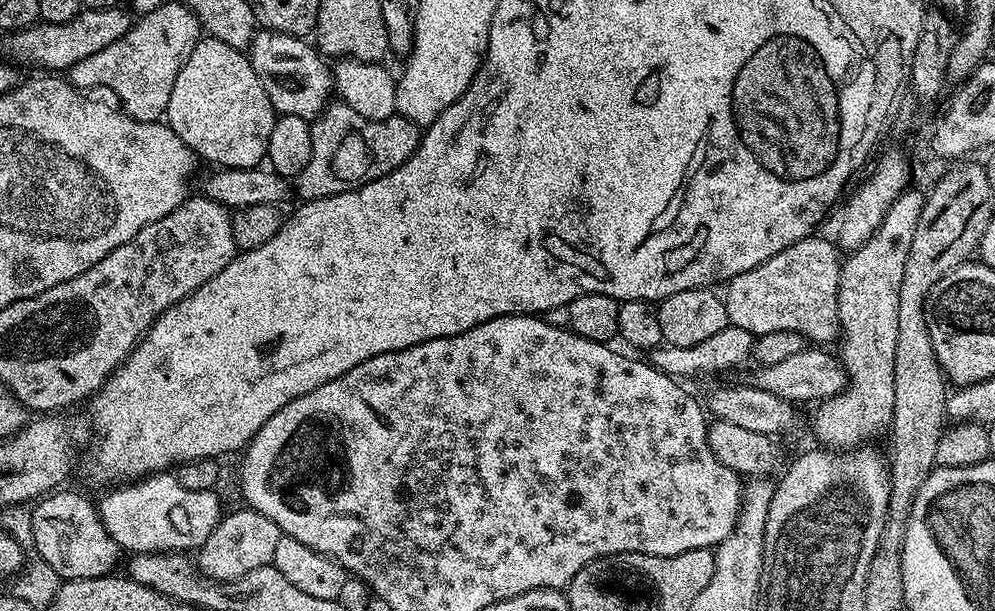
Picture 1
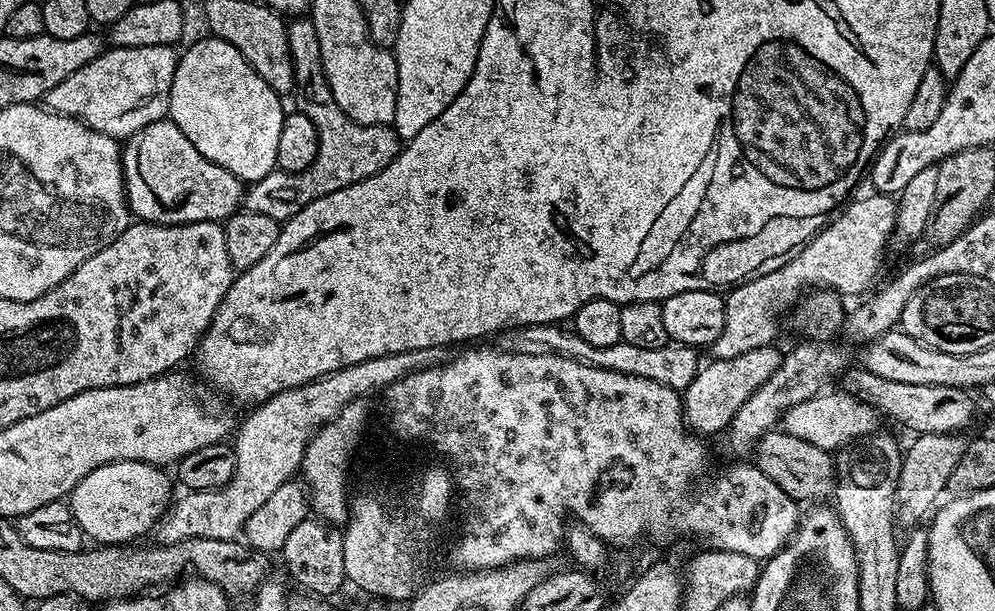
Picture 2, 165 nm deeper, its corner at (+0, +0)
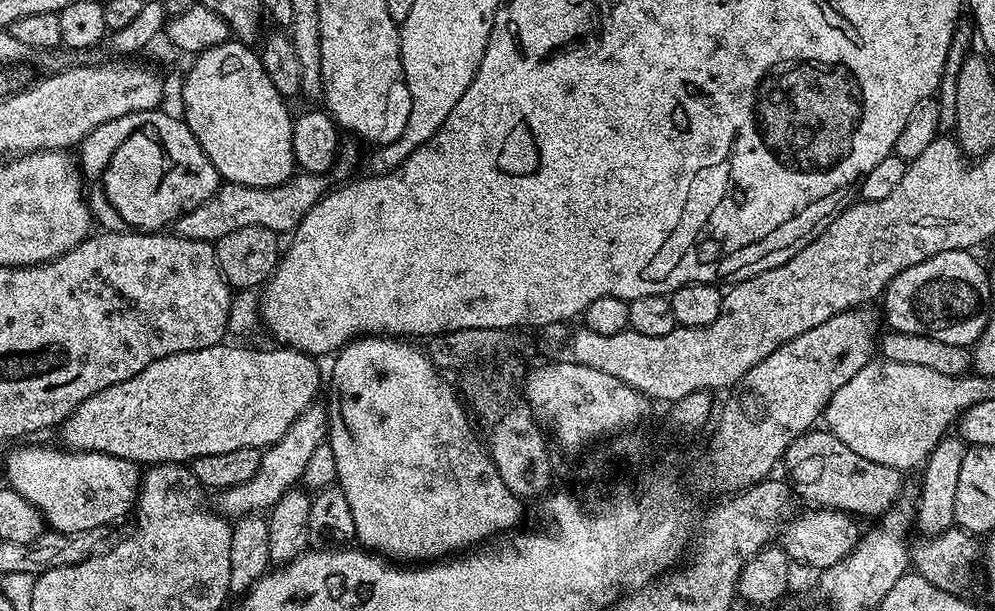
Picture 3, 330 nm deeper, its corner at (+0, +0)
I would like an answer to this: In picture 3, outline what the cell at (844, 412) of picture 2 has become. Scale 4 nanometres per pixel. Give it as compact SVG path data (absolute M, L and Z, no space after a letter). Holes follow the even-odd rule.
M869 362L865 368L858 370L858 374L854 374L854 378L850 378L850 382L846 382L846 386L842 386L842 390L838 390L838 394L834 394L830 398L830 402L824 407L822 413L822 420L828 423L828 428L831 439L835 443L840 444L842 447L846 447L852 451L856 456L866 458L870 462L875 464L885 464L887 468L897 468L899 470L906 470L906 468L912 467L914 464L921 465L934 451L935 446L940 440L946 436L944 431L948 423L955 421L959 417L960 413L964 411L965 407L973 403L974 397L968 392L968 385L963 379L958 380L955 375L947 372L939 372L934 370L930 366L918 366L917 364L897 364L893 362Z

